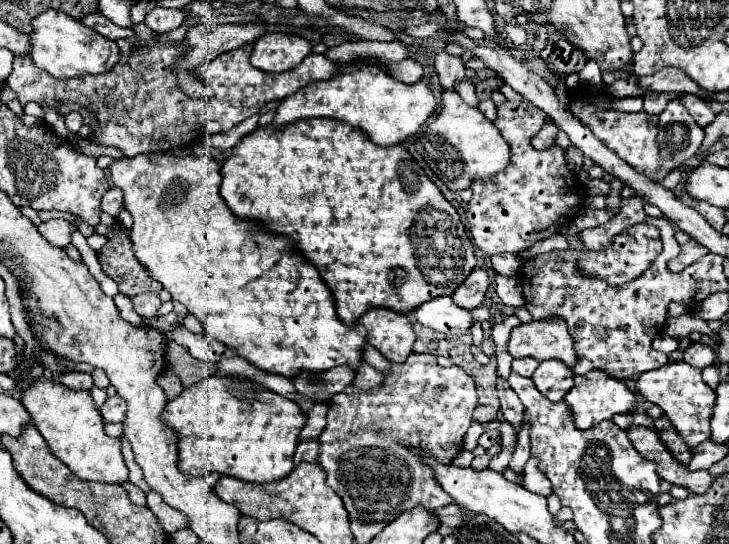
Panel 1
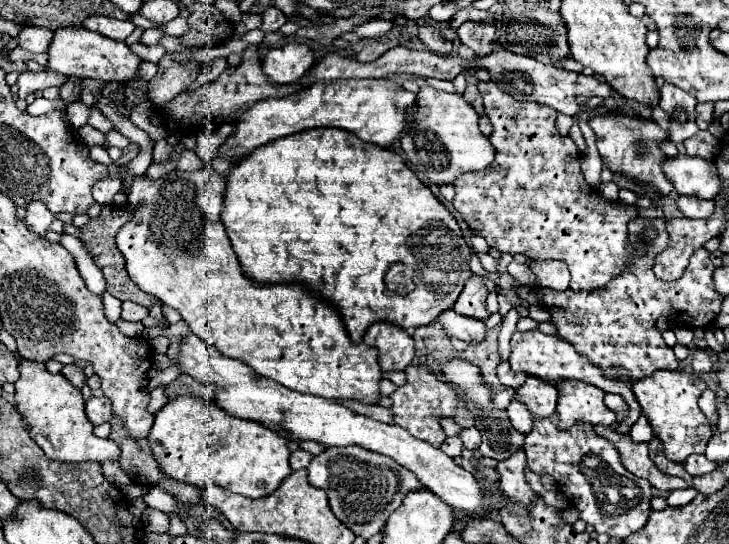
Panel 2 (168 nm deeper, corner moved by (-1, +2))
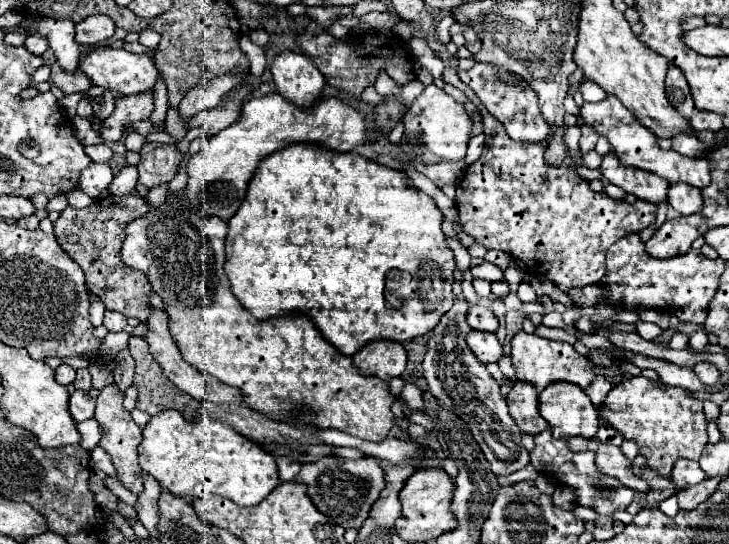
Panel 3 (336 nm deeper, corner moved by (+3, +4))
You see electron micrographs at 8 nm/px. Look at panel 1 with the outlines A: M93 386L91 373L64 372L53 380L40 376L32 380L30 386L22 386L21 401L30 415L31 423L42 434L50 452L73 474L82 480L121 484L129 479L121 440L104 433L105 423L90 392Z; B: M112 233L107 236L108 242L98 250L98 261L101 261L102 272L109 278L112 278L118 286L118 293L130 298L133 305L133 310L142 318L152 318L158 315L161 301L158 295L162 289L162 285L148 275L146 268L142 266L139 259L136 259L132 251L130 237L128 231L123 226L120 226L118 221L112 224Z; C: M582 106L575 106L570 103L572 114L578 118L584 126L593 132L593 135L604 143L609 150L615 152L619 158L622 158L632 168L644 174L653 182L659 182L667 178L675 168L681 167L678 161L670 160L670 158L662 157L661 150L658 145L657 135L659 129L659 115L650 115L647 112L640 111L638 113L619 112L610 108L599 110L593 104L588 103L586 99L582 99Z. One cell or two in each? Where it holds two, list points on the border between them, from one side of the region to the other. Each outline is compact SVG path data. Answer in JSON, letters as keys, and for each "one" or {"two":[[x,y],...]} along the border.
{"A":{"two":[[54,379],[68,388],[89,391]]},"B":{"two":[[157,294],[155,292],[142,292],[130,298]]},"C":"one"}

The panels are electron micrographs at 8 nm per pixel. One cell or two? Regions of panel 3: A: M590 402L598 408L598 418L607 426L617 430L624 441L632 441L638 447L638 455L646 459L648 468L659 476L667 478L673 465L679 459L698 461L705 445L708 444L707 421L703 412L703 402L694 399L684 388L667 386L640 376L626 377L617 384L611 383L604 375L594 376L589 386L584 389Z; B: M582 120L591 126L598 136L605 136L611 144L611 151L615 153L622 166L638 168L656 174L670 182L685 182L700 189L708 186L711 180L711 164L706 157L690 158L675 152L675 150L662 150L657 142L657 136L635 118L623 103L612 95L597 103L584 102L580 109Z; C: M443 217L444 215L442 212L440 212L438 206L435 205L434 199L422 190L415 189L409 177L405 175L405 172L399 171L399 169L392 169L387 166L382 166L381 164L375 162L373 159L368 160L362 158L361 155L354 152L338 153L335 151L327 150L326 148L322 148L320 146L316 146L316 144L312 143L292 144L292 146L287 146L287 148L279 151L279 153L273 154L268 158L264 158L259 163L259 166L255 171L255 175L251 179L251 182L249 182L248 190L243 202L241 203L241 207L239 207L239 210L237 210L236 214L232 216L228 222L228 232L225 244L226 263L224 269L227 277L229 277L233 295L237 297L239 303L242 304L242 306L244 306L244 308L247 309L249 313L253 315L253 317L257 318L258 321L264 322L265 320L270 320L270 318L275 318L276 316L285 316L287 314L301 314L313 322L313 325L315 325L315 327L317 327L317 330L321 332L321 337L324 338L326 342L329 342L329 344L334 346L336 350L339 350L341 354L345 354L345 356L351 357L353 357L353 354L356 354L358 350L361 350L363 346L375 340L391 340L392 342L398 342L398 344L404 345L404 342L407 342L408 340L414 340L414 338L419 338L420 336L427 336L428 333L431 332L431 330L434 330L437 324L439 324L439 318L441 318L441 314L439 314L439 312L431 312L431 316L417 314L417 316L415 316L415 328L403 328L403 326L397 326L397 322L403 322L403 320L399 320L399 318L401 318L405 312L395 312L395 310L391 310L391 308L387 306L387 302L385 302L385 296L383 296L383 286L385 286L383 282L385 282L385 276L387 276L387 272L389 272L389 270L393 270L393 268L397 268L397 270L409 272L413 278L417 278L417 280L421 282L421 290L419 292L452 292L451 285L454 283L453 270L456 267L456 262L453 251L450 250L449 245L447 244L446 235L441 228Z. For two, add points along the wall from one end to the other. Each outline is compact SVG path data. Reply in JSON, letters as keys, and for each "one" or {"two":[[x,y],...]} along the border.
{"A":{"two":[[614,384],[600,403],[599,409]]},"B":"one","C":"one"}

